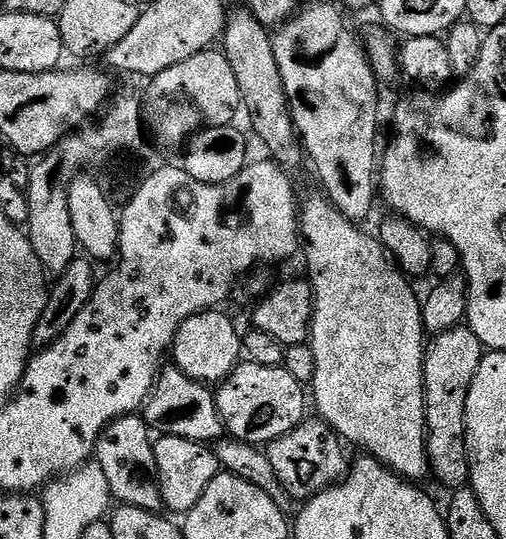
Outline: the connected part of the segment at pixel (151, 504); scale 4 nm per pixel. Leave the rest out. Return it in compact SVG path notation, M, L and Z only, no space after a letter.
M131 414L110 421L109 426L98 436L96 462L104 470L104 478L108 478L111 497L119 505L155 514L163 511L154 457L154 440L151 429L147 428L141 415Z

